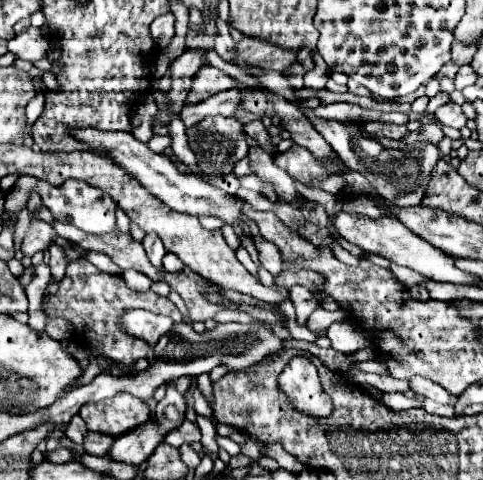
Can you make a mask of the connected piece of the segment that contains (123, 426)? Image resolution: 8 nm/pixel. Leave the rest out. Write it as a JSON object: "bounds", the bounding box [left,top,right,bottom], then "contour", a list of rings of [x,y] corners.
{"bounds":[80,393,152,435],"contour":[[[118,393],[112,399],[112,405],[86,405],[80,409],[80,417],[86,421],[88,431],[102,435],[124,435],[136,429],[142,423],[152,419],[152,411],[144,401]]]}

